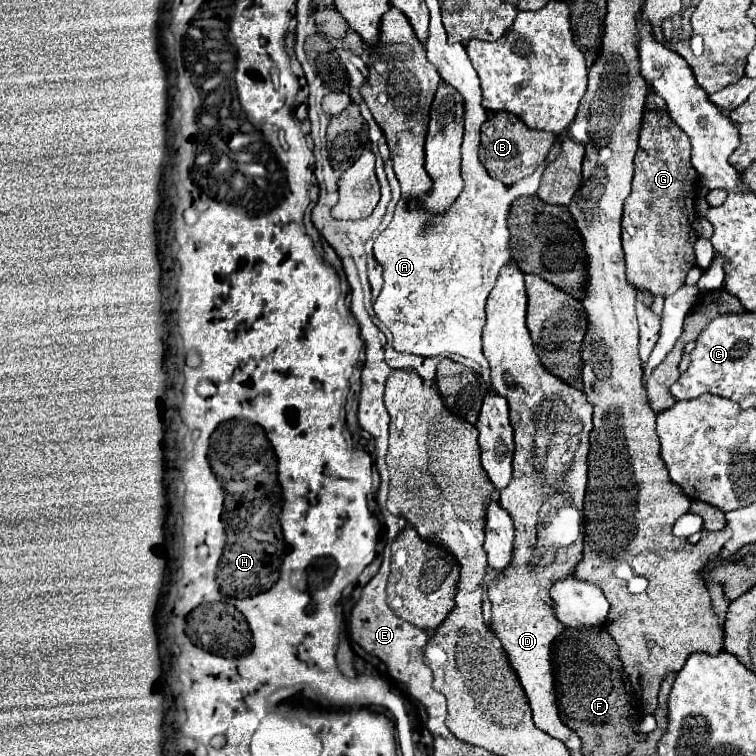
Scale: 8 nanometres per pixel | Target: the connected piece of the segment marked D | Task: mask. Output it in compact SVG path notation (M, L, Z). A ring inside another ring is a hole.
M508 262L508 266L502 268L496 286L492 288L492 292L490 292L488 300L486 300L486 326L484 326L484 330L482 330L482 342L484 342L484 356L486 356L488 364L490 364L492 388L494 388L494 392L498 392L498 394L502 394L504 398L508 398L508 404L510 404L510 422L512 422L512 428L514 428L514 444L516 444L516 448L514 448L514 458L512 458L512 468L514 468L514 470L512 470L512 476L514 476L514 478L510 480L510 484L508 484L504 490L500 490L500 500L498 500L500 506L512 516L514 526L516 526L514 560L512 560L512 566L506 568L502 574L498 574L496 582L488 586L488 598L490 598L490 602L492 602L492 624L490 624L490 626L492 626L494 634L500 638L500 642L502 642L502 646L504 646L508 658L510 658L510 664L514 666L514 670L516 670L516 674L518 674L518 678L520 678L520 682L522 682L522 686L524 686L524 692L526 692L526 696L528 696L528 702L530 702L530 708L532 708L532 720L534 720L536 728L540 728L540 730L544 730L546 734L550 734L550 736L562 740L562 742L566 744L566 748L568 748L570 752L574 752L574 750L580 750L580 738L578 738L576 732L570 730L570 728L560 720L560 716L558 716L556 694L554 694L554 676L552 676L552 664L550 664L550 644L552 644L552 640L554 640L566 626L554 616L554 602L552 602L548 590L550 590L550 586L556 582L556 578L564 578L566 574L574 574L574 568L576 568L578 560L582 558L582 542L584 542L584 540L572 540L572 542L568 542L568 540L566 540L566 532L562 532L562 530L564 530L564 524L572 526L572 528L568 528L568 534L570 534L570 530L572 530L572 532L578 530L578 526L582 524L582 518L584 518L584 514L582 514L582 504L584 504L584 492L586 492L586 480L588 480L588 474L586 474L586 472L588 472L588 450L590 450L590 432L592 432L592 404L588 404L586 394L584 394L582 390L576 390L576 388L564 384L560 378L556 378L556 376L550 374L546 368L542 368L542 364L540 364L540 360L538 360L538 356L536 356L536 352L534 352L534 346L532 346L528 328L526 328L526 290L524 290L524 274L522 274L522 270L518 270L518 268L514 266L514 262Z

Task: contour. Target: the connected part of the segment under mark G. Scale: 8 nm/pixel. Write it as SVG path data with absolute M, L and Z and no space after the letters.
M646 112L640 130L640 148L634 158L634 180L632 192L624 202L624 218L622 218L622 246L626 254L628 268L628 284L636 290L646 290L652 296L670 296L678 288L684 286L688 270L696 264L694 258L694 242L696 234L690 224L696 218L694 202L698 192L698 172L690 164L690 140L686 134L670 120L670 116L662 116L658 112Z

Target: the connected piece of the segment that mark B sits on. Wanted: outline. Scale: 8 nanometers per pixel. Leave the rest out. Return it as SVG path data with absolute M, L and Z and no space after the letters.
M498 112L492 114L492 118L488 118L482 124L482 142L478 158L492 178L498 178L502 184L514 184L520 178L530 176L544 162L554 142L556 142L554 134L544 130L530 130L528 126L522 126L522 122L514 118L514 114Z

